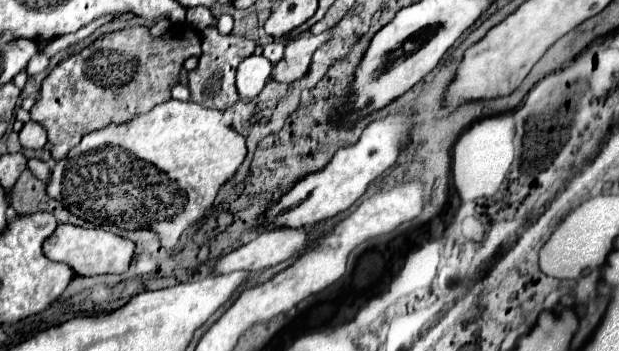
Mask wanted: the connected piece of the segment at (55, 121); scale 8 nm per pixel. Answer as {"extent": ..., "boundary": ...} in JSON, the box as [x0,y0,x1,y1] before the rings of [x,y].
{"extent":[31,23,201,159],"boundary":[[[127,23],[125,27],[97,37],[89,47],[63,59],[53,71],[43,79],[39,99],[31,109],[31,119],[47,129],[49,141],[53,143],[53,159],[65,157],[65,153],[81,141],[81,137],[93,129],[103,129],[105,125],[131,119],[139,113],[151,111],[155,105],[169,101],[169,91],[179,83],[179,71],[187,57],[201,55],[201,35],[191,25],[173,25],[163,37],[151,37],[149,29],[143,25]]]}

